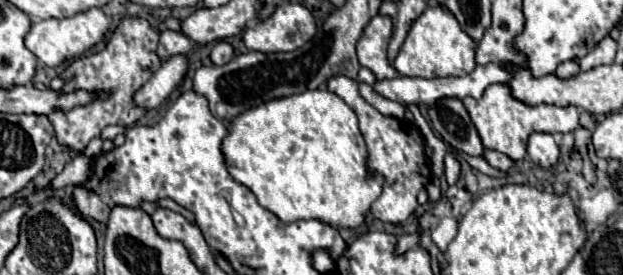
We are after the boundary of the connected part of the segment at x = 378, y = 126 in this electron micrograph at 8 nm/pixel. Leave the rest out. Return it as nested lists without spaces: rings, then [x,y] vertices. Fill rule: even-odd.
[[[337,75],[327,81],[329,91],[335,91],[359,117],[359,129],[365,137],[367,143],[367,167],[375,175],[383,177],[383,193],[379,199],[371,205],[371,213],[375,219],[383,223],[405,223],[417,209],[417,193],[423,189],[423,167],[429,165],[429,159],[425,155],[425,139],[419,133],[419,129],[413,123],[405,123],[395,117],[385,117],[379,113],[373,105],[369,105],[361,95],[359,95],[359,83]]]

